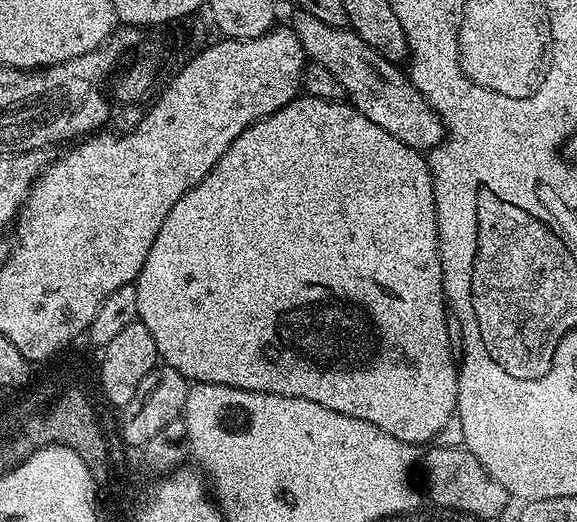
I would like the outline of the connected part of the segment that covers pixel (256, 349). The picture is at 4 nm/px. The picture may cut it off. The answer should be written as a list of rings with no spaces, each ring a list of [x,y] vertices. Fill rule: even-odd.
[[[303,94],[274,115],[244,129],[244,133],[232,141],[224,157],[216,161],[208,177],[188,189],[188,193],[172,205],[168,217],[164,217],[164,225],[160,225],[160,233],[156,233],[156,241],[152,241],[152,249],[148,249],[148,261],[144,261],[144,269],[140,269],[134,288],[138,302],[137,322],[152,333],[159,360],[176,369],[187,381],[316,401],[316,405],[324,405],[324,409],[368,421],[368,425],[376,425],[384,429],[384,433],[392,433],[392,437],[415,445],[437,440],[444,425],[455,418],[458,367],[455,352],[454,355],[450,352],[450,327],[446,324],[448,304],[442,289],[430,164],[423,152],[404,145],[404,141],[396,141],[396,137],[384,133],[380,125],[372,125],[372,121],[349,102]]]

